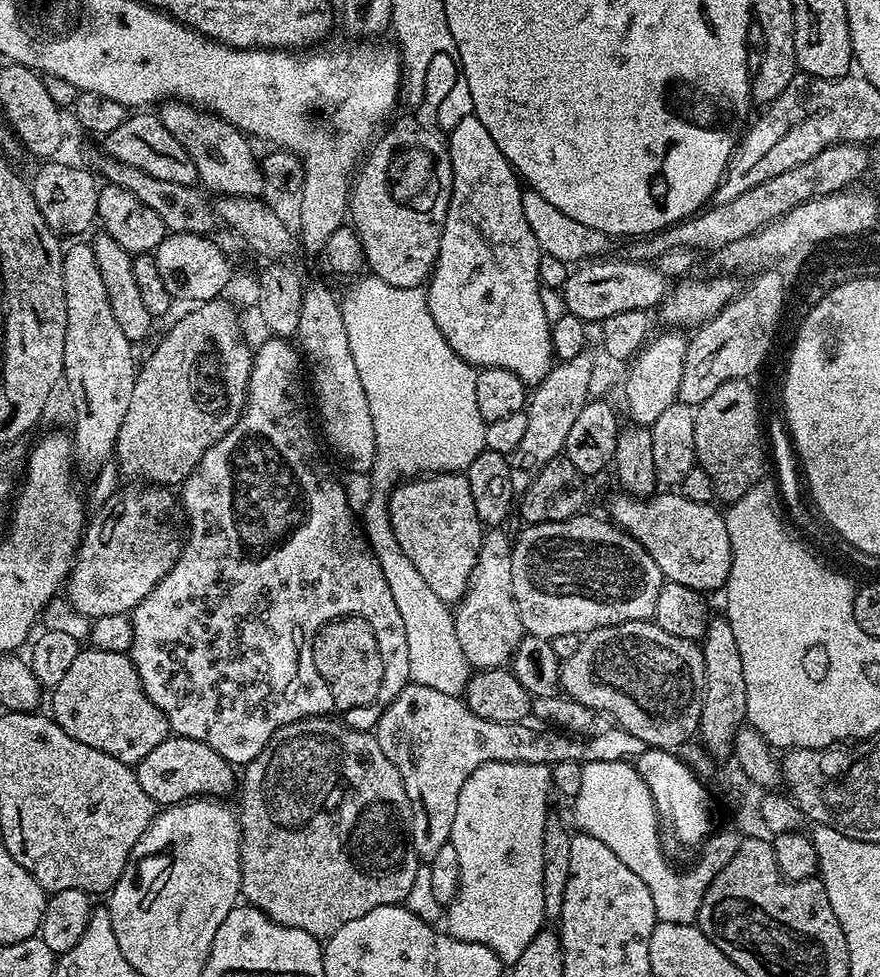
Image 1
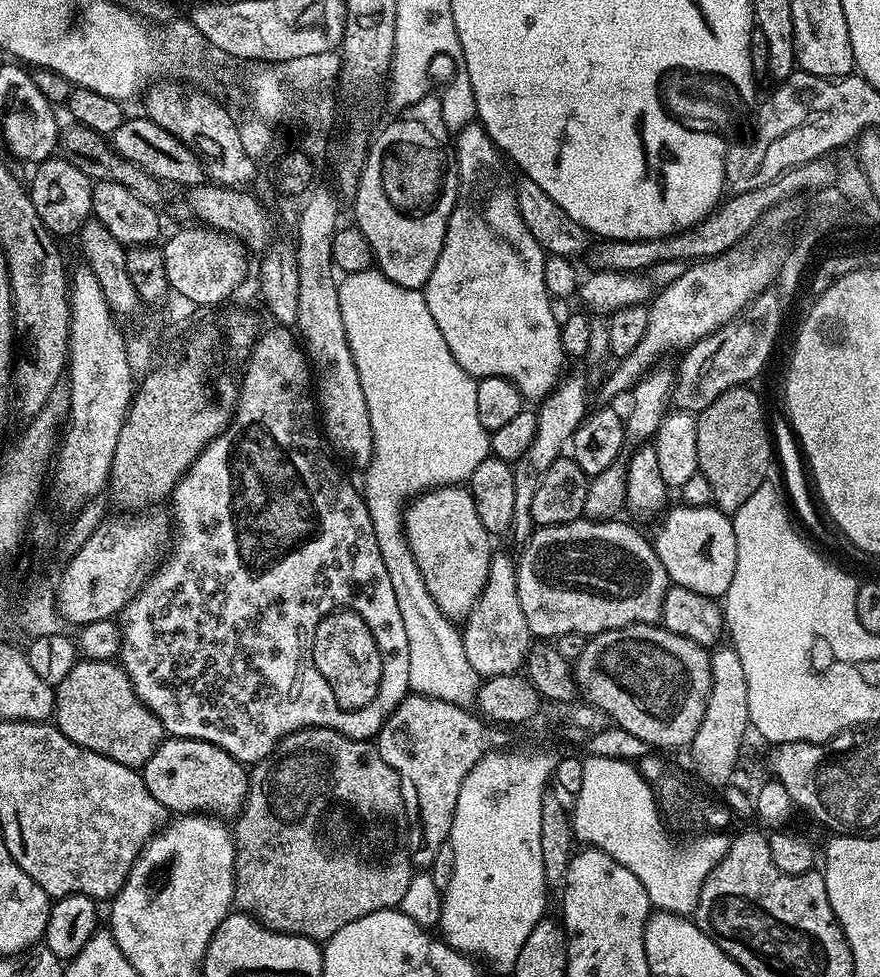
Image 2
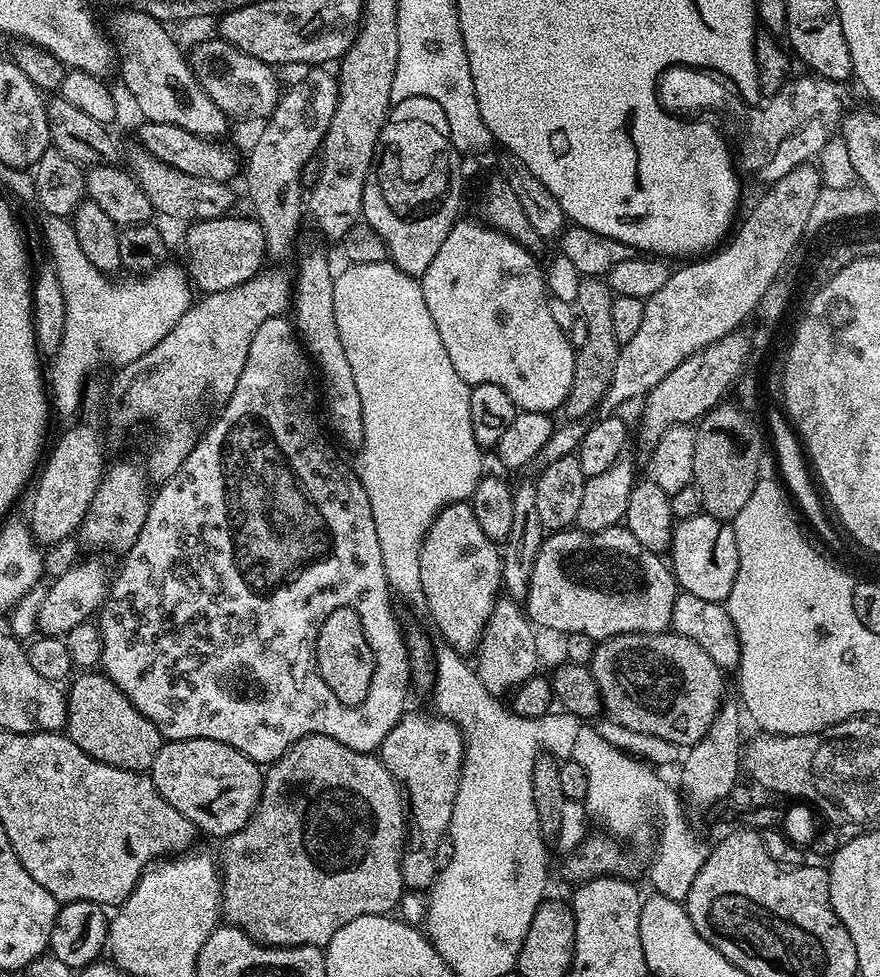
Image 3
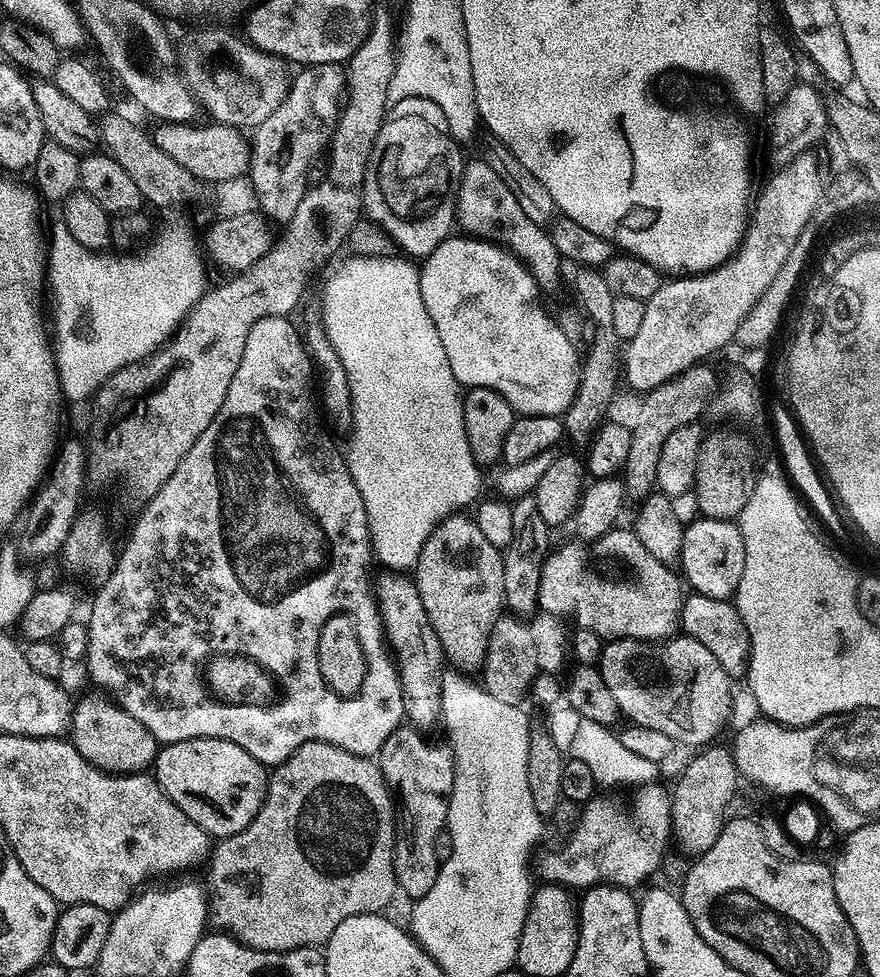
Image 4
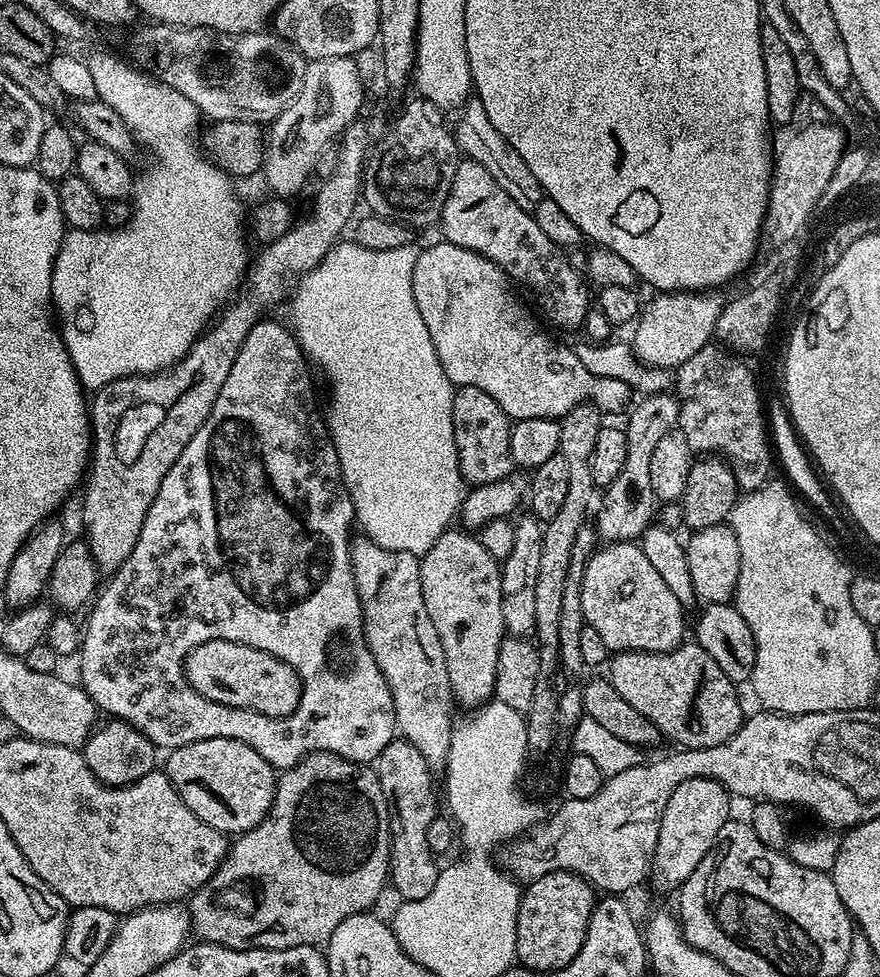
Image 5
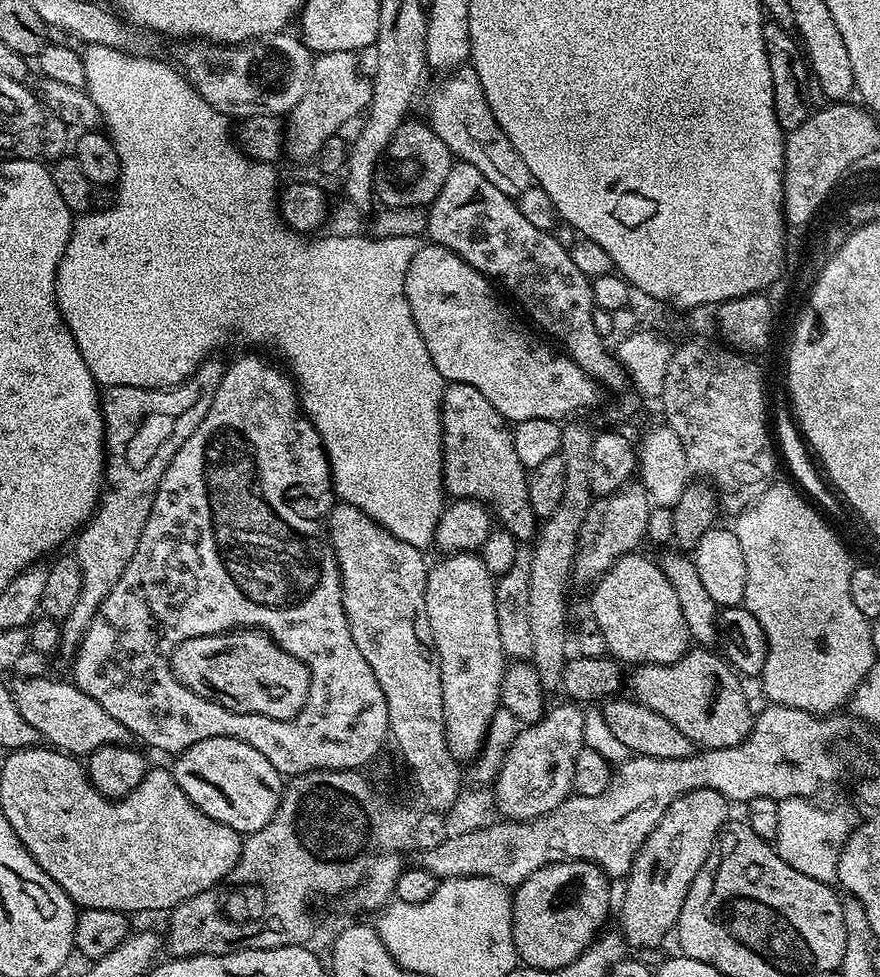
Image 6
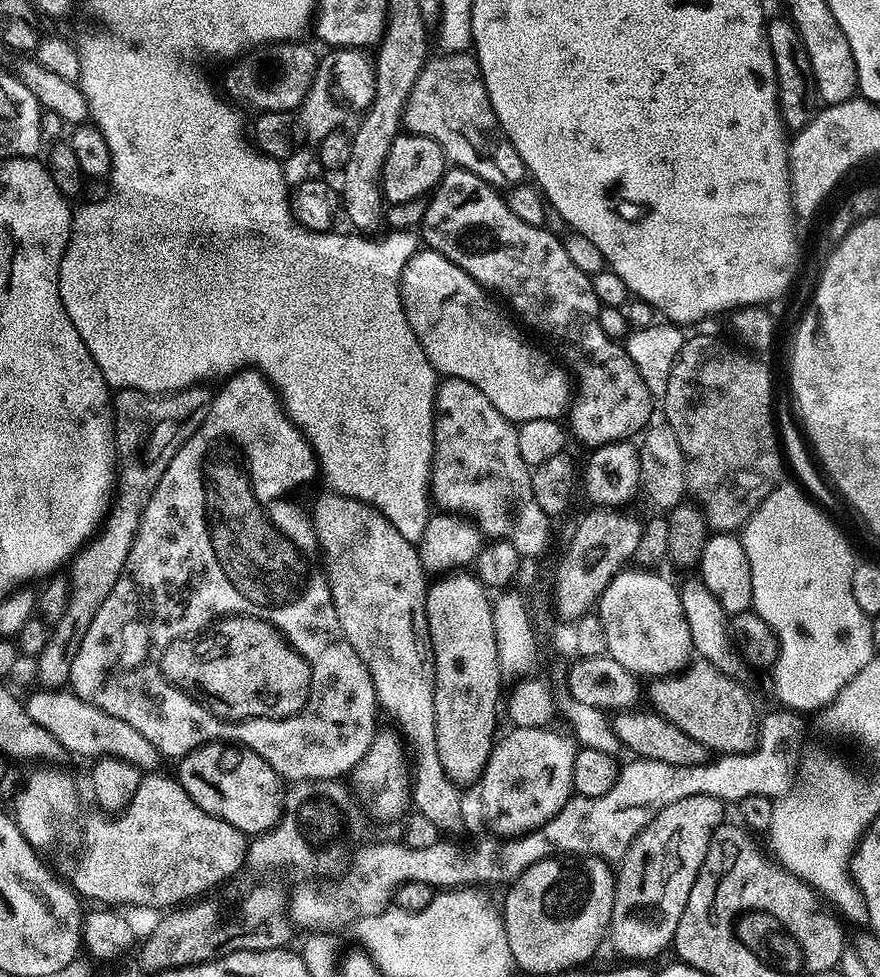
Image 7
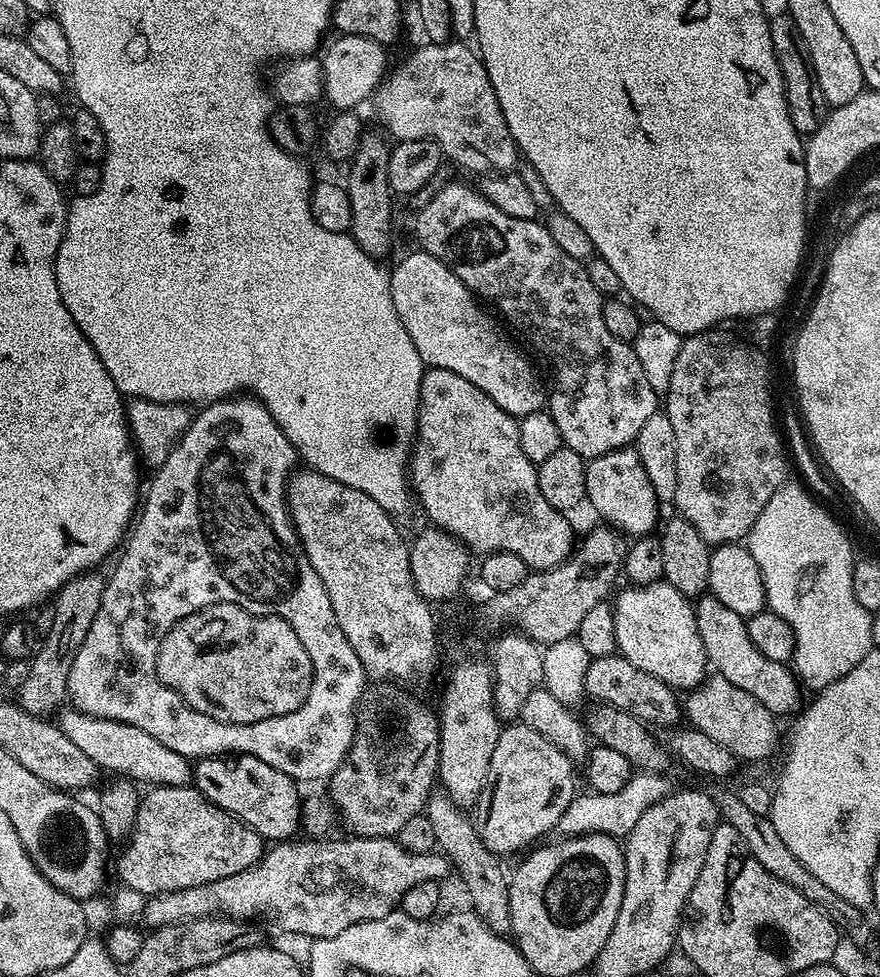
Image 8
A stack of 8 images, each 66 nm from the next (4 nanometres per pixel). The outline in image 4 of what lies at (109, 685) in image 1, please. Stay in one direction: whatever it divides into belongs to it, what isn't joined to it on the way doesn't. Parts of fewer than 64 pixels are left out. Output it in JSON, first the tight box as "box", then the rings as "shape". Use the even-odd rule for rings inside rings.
{"box":[70,694,158,776],"shape":[[[95,694],[96,696],[84,696],[75,703],[75,711],[72,715],[72,726],[70,729],[70,742],[98,770],[111,772],[113,776],[131,776],[133,774],[144,774],[149,771],[156,763],[156,754],[158,751],[158,741],[138,718],[126,714],[122,706],[115,700],[104,694]]]}

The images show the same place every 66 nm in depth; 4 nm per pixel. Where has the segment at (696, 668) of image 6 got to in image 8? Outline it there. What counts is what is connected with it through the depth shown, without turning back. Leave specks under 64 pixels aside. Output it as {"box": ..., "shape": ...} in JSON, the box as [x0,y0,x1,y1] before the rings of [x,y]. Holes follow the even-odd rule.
{"box":[682,674,777,761],"shape":[[[712,674],[685,696],[682,712],[685,717],[688,715],[687,723],[709,738],[714,738],[719,745],[726,746],[737,761],[764,760],[775,750],[777,717],[766,710],[754,694],[746,694],[746,690],[734,686],[734,682],[726,682],[726,678]]]}

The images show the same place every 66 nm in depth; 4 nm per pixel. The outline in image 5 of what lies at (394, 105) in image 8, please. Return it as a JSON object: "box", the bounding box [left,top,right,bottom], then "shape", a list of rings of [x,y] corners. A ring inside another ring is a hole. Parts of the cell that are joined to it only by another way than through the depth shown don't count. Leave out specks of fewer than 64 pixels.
{"box":[454,99,542,210],"shape":[[[469,99],[459,109],[458,115],[460,117],[457,118],[456,124],[454,123],[454,135],[461,153],[467,159],[486,166],[486,170],[490,170],[494,177],[494,182],[498,182],[498,186],[502,186],[502,190],[506,190],[506,194],[510,194],[510,198],[518,202],[518,206],[529,210],[535,209],[536,204],[542,199],[538,178],[530,174],[530,166],[522,162],[522,154],[518,154],[518,150],[514,150],[514,146],[510,146],[510,142],[506,142],[506,138],[498,134],[498,130],[494,130],[494,122],[490,122],[480,99]]]}

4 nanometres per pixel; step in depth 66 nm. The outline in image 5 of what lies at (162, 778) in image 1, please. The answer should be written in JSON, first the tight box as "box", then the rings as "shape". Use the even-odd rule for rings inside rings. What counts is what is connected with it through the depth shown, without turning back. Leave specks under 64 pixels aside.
{"box":[166,738,277,834],"shape":[[[206,738],[202,742],[190,742],[167,753],[166,771],[178,798],[186,802],[206,826],[225,834],[249,832],[270,810],[276,793],[277,769],[250,750],[246,742],[234,738]]]}

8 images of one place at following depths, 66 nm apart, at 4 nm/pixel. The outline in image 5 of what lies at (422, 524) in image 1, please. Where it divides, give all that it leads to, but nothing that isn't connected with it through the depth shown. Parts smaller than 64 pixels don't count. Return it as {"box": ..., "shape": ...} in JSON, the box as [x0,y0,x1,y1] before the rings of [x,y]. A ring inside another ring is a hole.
{"box":[419,530,506,710],"shape":[[[449,530],[444,532],[430,546],[430,550],[419,557],[420,577],[422,578],[422,602],[430,622],[434,622],[434,631],[438,633],[438,642],[442,642],[442,654],[446,654],[446,674],[450,678],[450,690],[457,705],[465,704],[465,709],[475,710],[493,699],[498,668],[498,650],[506,639],[502,620],[502,578],[501,561],[496,560],[482,546],[482,542],[471,531]]]}

